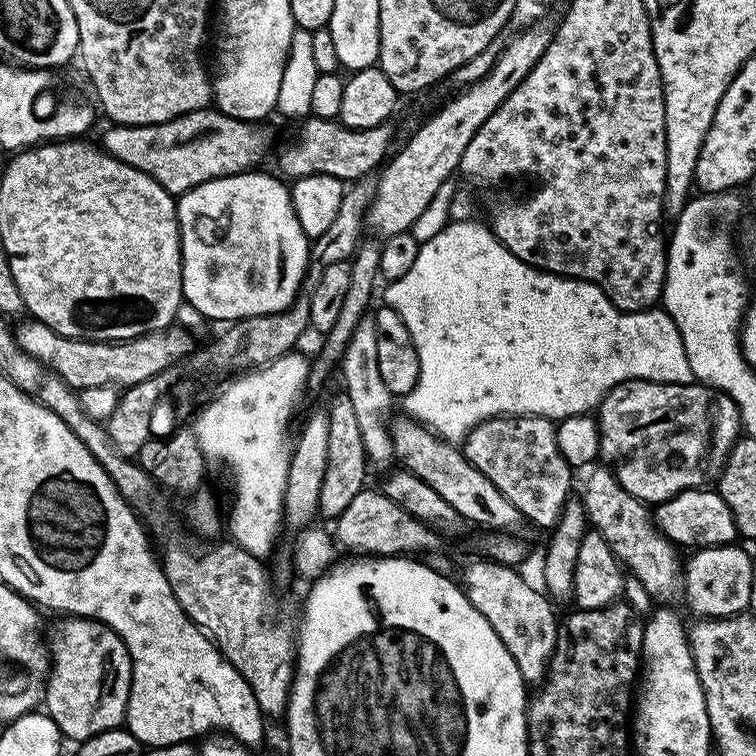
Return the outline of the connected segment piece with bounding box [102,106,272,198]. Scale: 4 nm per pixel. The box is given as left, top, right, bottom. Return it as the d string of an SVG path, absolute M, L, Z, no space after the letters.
M209 106L182 114L170 122L146 126L112 124L104 132L102 147L114 158L126 162L126 166L142 170L171 196L179 198L194 186L202 186L202 182L255 169L272 144L272 132L264 127L268 126L227 116Z

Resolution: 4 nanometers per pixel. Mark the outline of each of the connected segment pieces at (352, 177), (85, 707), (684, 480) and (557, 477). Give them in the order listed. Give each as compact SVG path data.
M309 115L301 119L298 125L300 129L297 130L296 137L276 156L276 164L281 172L279 175L292 180L310 174L330 174L345 182L362 180L371 177L371 172L375 173L385 163L393 147L393 125L388 122L369 128L348 128L339 119Z
M71 614L57 620L52 640L50 636L50 671L42 704L64 738L83 742L125 723L132 659L120 635L107 624Z
M628 380L604 395L598 406L598 423L599 459L616 475L620 485L630 495L649 506L666 502L691 488L701 487L704 479L719 481L728 455L742 436L738 406L734 406L725 392L717 392L699 382L659 384L653 380Z
M496 416L470 430L467 440L463 441L462 451L475 468L482 470L482 474L486 474L486 478L490 478L490 482L494 482L494 486L498 486L502 494L506 494L506 498L521 512L525 521L533 520L545 530L555 528L565 504L573 495L574 470L566 462L566 458L562 458L562 450L558 450L556 424L553 421L544 416Z

